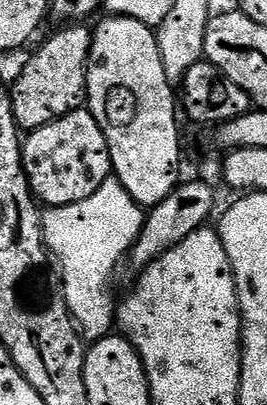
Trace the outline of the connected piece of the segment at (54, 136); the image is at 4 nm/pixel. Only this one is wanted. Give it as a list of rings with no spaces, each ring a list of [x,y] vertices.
[[[78,108],[46,127],[31,130],[22,144],[28,186],[45,206],[69,205],[90,199],[107,177],[113,176],[110,147],[104,129],[87,108]]]

